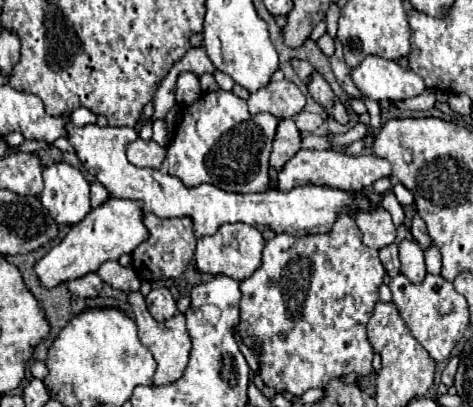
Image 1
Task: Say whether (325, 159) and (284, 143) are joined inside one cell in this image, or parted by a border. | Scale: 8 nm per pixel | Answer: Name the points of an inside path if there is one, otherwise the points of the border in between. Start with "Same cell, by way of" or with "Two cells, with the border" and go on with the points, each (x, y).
Two cells, with the border (278, 171), (280, 171), (284, 167), (284, 164), (286, 164), (286, 162), (288, 162), (290, 158), (293, 158), (302, 149)

